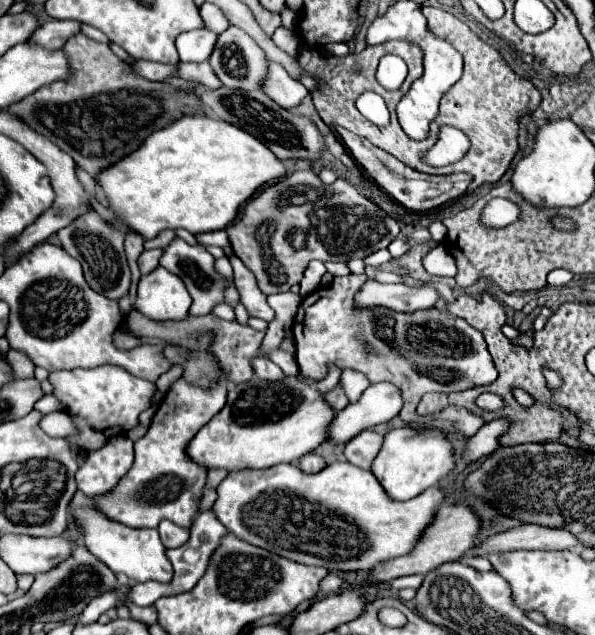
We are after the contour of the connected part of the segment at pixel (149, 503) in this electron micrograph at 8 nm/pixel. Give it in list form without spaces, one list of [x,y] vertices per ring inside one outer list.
[[[178,378],[154,414],[148,434],[134,444],[136,460],[128,474],[122,476],[112,492],[92,496],[92,500],[100,504],[100,512],[112,516],[112,520],[120,520],[120,524],[128,524],[130,528],[158,528],[162,520],[172,520],[182,528],[190,528],[198,512],[206,468],[190,462],[184,448],[196,432],[224,408],[224,404],[226,382],[218,380],[208,392],[204,392],[202,388]]]

